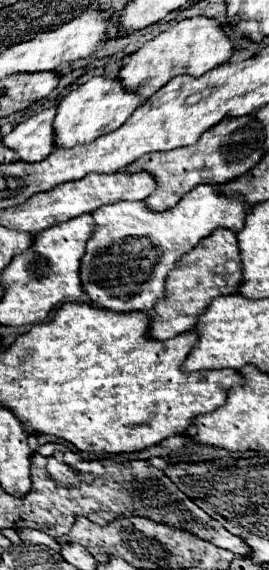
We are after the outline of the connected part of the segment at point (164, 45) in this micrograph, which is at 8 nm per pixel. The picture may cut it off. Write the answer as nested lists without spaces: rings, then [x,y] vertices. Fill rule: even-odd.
[[[195,16],[177,22],[173,28],[157,34],[153,40],[145,42],[133,56],[131,60],[121,68],[119,80],[127,90],[139,92],[143,98],[149,98],[155,94],[161,86],[165,86],[171,78],[179,74],[189,74],[189,76],[201,76],[219,64],[225,64],[231,56],[235,54],[233,42],[225,34],[223,26],[215,18],[207,16]]]

